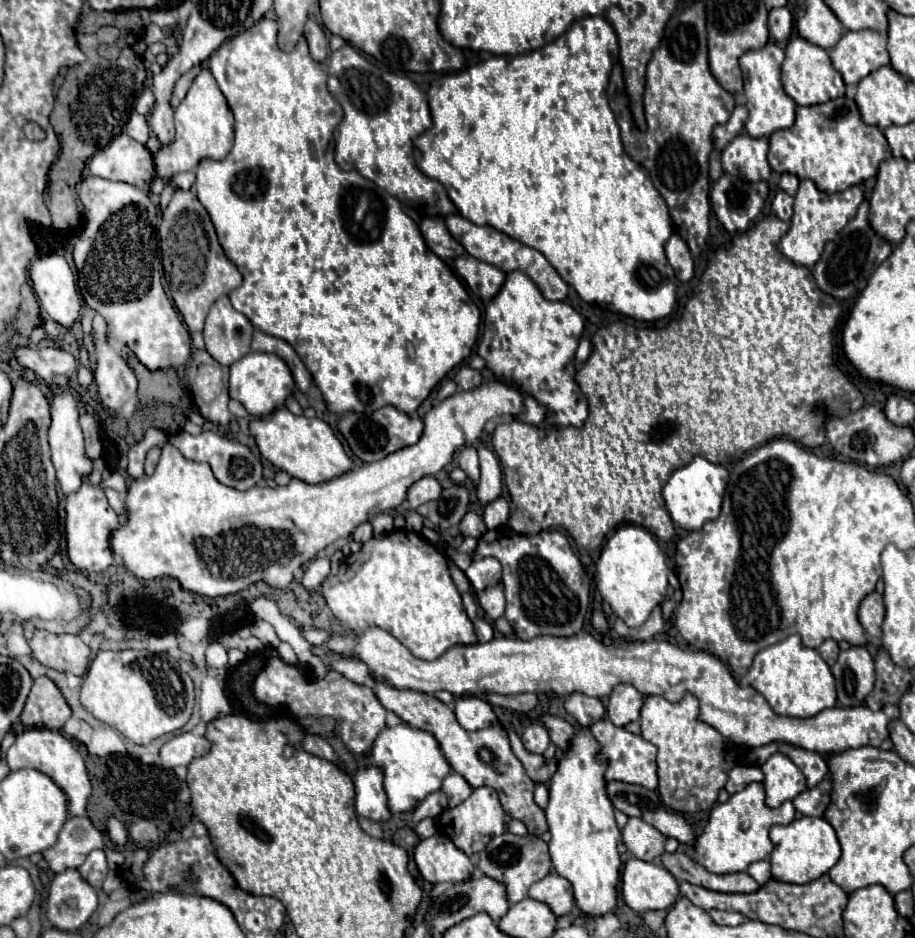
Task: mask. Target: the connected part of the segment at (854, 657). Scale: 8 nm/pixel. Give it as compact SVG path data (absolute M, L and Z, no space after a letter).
M865 646L843 650L831 672L835 676L835 690L841 706L851 708L865 704L865 698L875 684L873 658Z

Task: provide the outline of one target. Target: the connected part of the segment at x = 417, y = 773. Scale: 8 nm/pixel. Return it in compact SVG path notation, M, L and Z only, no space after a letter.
M305 716L303 720L299 718L299 724L303 726L305 732L317 734L333 746L337 758L345 764L345 768L349 772L353 772L355 768L371 768L371 766L383 770L383 784L385 784L385 792L387 792L387 798L389 798L389 808L391 808L393 814L415 810L417 804L423 802L427 794L441 788L443 778L451 772L451 766L447 764L445 756L441 754L437 740L425 730L413 728L407 722L401 722L397 726L385 726L377 734L369 752L357 756L351 750L347 750L343 746L343 742L337 738L335 728L339 726L339 722L341 722L339 718L329 718L329 716L319 716L319 718L317 716Z

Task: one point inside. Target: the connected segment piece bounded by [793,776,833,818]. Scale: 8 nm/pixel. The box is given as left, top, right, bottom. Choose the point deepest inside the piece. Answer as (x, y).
(814, 802)

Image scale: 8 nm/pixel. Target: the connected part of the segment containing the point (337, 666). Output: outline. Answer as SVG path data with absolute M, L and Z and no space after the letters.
M311 646L311 652L315 656L319 656L325 666L333 668L335 672L339 672L341 676L345 676L347 680L351 680L355 684L363 684L363 682L369 682L371 680L367 668L363 668L363 664L359 664L355 660L335 660L335 658L331 658L327 654L327 650L323 646Z

